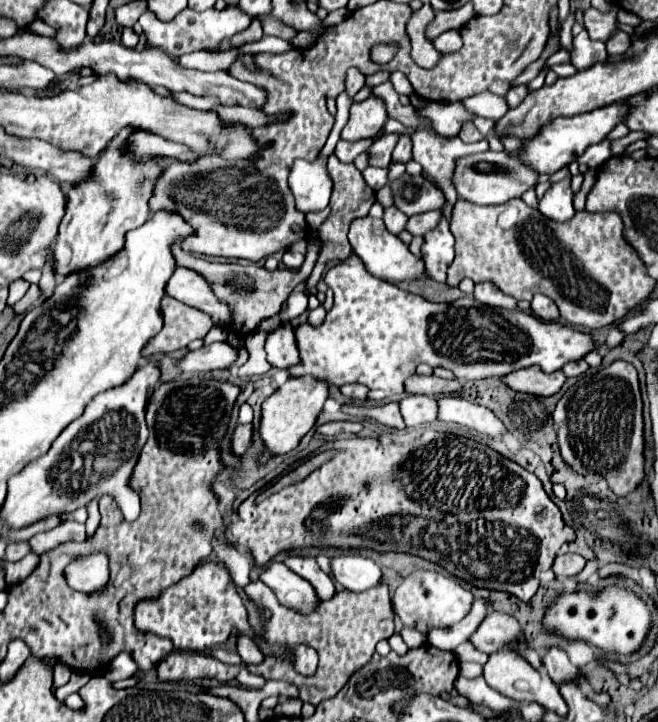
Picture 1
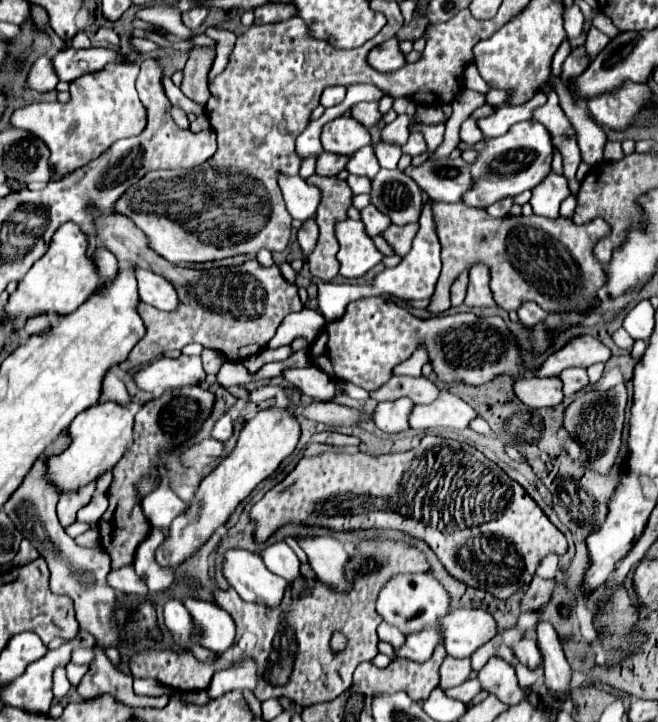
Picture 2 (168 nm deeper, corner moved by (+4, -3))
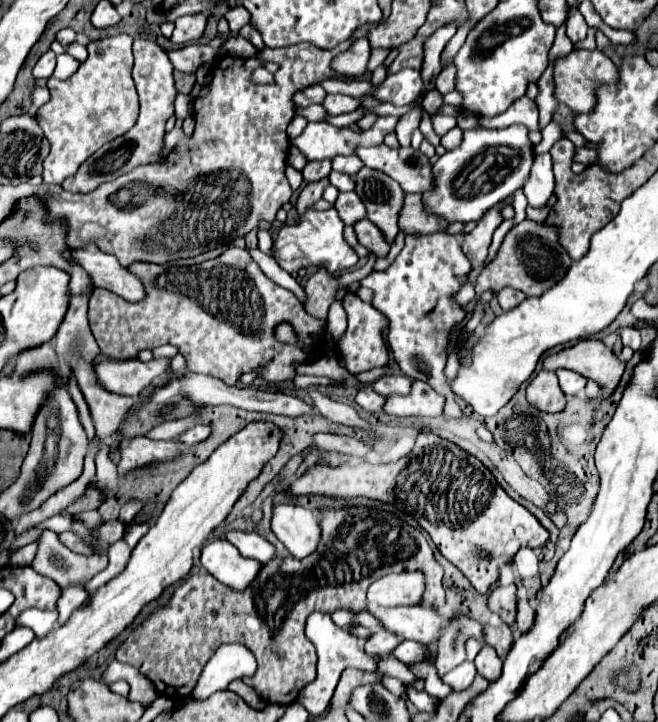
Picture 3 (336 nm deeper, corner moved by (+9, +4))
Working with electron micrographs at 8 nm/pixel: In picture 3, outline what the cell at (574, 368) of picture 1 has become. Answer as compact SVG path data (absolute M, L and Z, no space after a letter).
M559 369L557 377L559 377L559 385L561 385L561 389L567 397L583 393L583 389L587 385L587 379L583 375L579 375L575 371L569 371L569 369Z

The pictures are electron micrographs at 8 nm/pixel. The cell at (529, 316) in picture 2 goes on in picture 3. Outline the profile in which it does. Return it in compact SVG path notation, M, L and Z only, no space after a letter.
M507 287L507 289L501 289L495 297L497 297L501 309L503 309L503 311L509 311L509 309L513 309L515 305L519 305L527 295L521 293L521 291L517 291L517 289L513 289L513 287Z

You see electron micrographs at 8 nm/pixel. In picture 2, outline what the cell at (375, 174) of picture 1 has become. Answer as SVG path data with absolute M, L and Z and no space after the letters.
M350 174L346 182L348 182L348 186L352 188L352 192L354 192L354 194L370 194L370 184L372 184L372 180L370 180L370 178Z

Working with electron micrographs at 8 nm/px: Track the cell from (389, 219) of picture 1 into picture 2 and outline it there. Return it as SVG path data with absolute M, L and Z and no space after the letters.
M372 204L362 210L362 222L364 222L366 232L370 236L378 236L378 234L382 234L390 226L390 218L386 214L378 212L378 208L374 208Z

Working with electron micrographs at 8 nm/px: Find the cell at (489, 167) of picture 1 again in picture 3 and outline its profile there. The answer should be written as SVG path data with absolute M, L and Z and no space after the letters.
M357 145L355 155L365 167L377 169L393 177L405 193L423 193L433 189L433 175L429 159L411 147L391 149L387 145L361 147Z

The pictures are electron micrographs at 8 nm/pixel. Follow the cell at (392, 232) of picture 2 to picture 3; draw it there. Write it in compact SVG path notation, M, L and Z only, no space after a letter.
M369 219L357 221L357 225L353 225L353 229L355 229L355 235L357 235L357 241L363 247L367 247L371 251L371 255L375 255L375 257L387 257L389 245L381 237L381 231Z

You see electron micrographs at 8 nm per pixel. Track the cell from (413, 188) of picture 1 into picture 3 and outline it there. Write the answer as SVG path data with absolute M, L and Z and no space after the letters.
M363 167L353 177L353 181L355 181L355 193L359 195L359 199L367 209L367 219L375 223L381 229L385 241L393 245L399 233L397 217L405 193L397 185L397 181L393 181L389 175L367 167Z

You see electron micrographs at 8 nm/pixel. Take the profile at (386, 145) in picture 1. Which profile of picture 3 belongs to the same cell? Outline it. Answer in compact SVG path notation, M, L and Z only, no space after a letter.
M341 155L341 157L333 157L331 159L331 169L333 171L341 171L341 173L345 173L345 175L355 175L361 167L363 167L363 163L361 161L357 161L357 155Z

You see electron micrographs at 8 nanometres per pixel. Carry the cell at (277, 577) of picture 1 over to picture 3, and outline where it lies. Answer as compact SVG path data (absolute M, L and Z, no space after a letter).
M215 539L201 547L201 565L231 589L245 589L261 569L259 561L243 557L231 543Z

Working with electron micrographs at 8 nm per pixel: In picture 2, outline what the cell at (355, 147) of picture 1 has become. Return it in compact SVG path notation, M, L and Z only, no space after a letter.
M322 152L316 162L316 172L324 174L324 176L334 176L340 170L344 170L348 160L350 160L350 156L330 156L330 152Z

